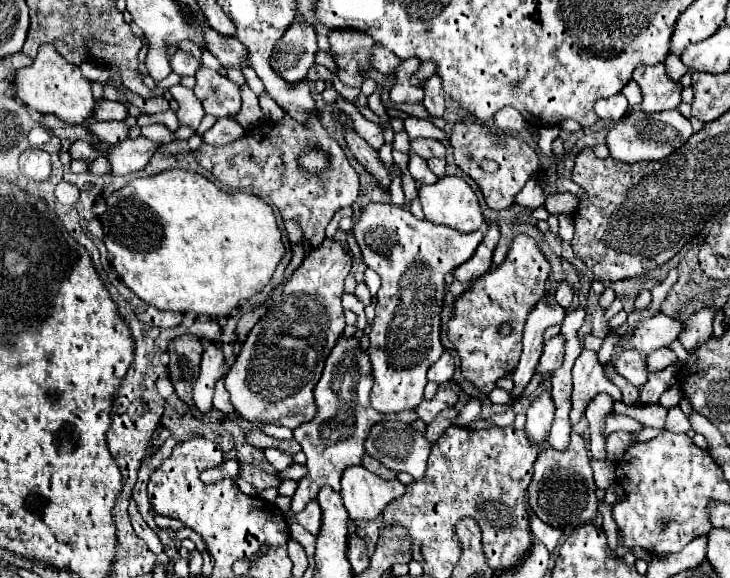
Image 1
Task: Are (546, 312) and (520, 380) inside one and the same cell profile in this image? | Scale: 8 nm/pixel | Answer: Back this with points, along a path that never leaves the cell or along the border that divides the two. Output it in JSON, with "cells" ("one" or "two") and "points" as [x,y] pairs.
{"cells":"one","points":[[528,343]]}

